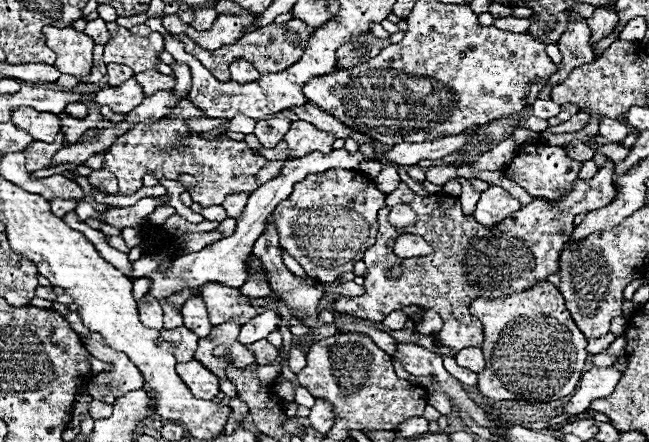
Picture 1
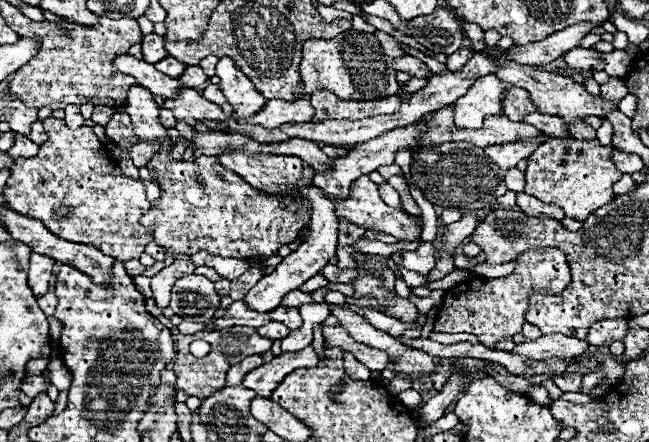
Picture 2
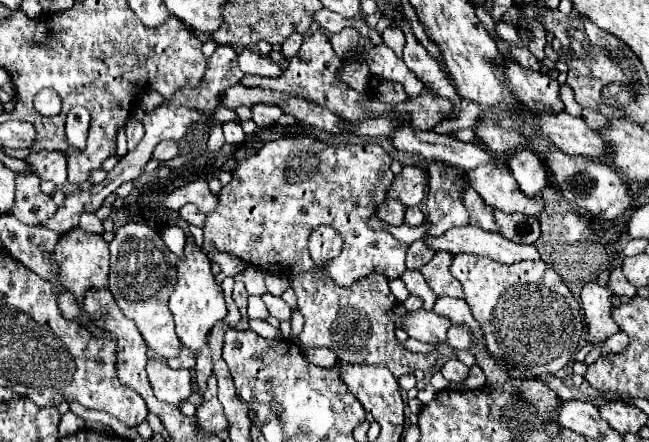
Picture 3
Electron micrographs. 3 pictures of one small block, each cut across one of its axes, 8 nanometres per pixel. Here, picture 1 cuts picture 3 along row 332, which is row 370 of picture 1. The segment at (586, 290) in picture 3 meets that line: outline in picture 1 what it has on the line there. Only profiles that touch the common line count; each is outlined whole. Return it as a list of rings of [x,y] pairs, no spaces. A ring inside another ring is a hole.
[[[590,368],[588,372],[582,374],[578,390],[566,402],[564,412],[570,416],[586,412],[592,400],[612,394],[618,380],[620,380],[620,372],[616,372],[614,368]]]

